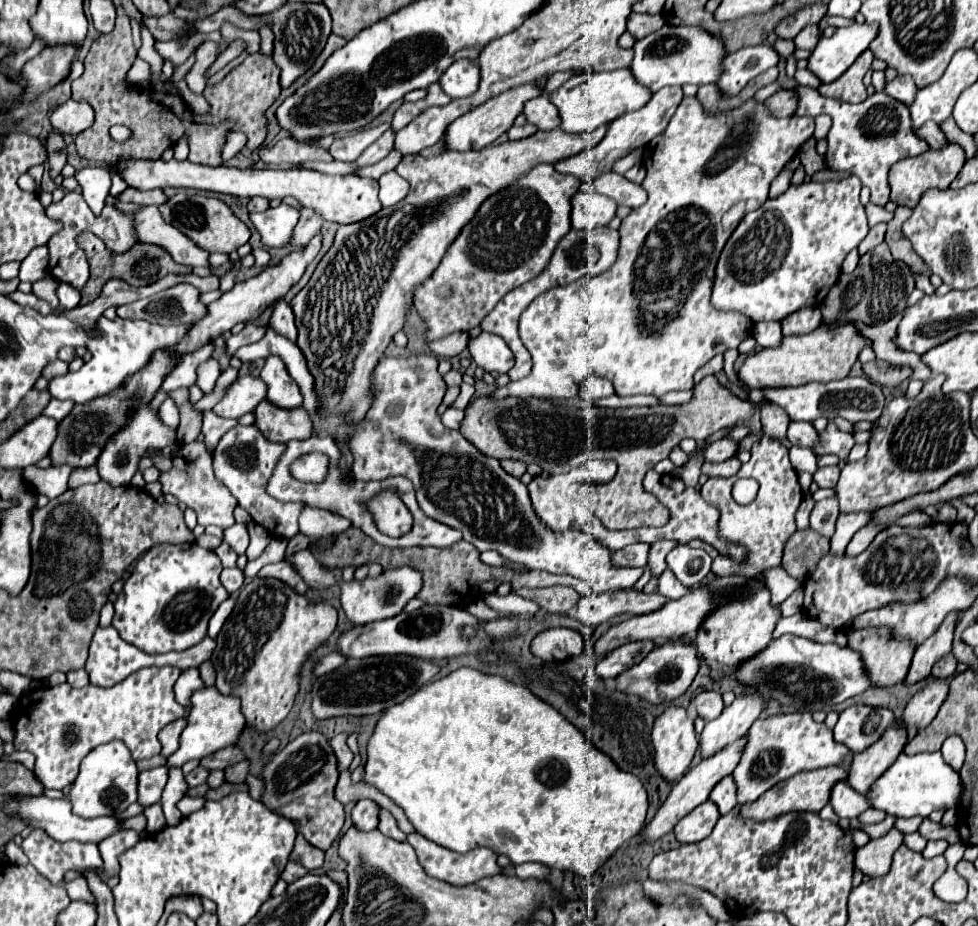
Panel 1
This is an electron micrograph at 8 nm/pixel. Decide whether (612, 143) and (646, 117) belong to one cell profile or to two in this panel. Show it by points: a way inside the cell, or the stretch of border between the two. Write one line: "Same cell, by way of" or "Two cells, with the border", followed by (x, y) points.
Same cell, by way of (631, 139)

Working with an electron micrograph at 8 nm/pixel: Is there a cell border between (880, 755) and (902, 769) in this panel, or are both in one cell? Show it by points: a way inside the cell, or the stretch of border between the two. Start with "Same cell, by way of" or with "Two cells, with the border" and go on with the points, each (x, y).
Two cells, with the border (867, 796), (874, 783), (884, 775), (895, 763), (898, 755), (903, 752)

